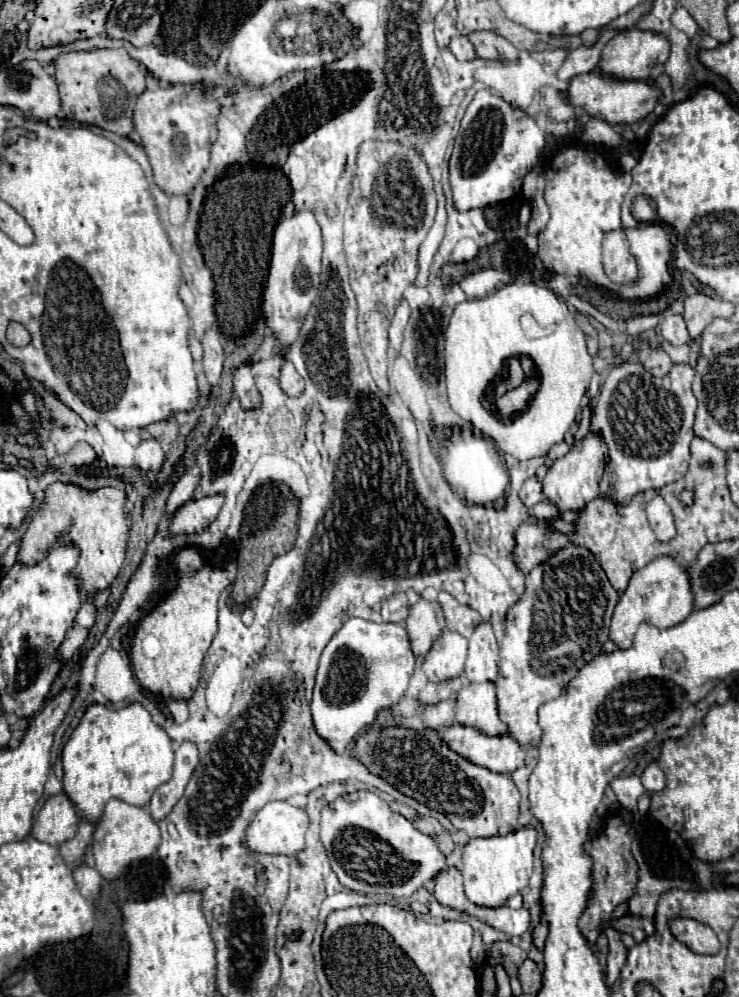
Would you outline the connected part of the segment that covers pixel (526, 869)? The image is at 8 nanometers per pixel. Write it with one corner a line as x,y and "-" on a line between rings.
528,824
506,836
492,838
474,838
464,846
464,890
470,902
478,906
502,906
510,896
518,894
528,886
528,880
534,870
534,846
538,832

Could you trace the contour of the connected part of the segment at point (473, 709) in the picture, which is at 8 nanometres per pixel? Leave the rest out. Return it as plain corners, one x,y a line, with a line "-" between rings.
470,682
460,688
456,696
456,720
492,736
508,732
508,726
498,718
496,686
492,682

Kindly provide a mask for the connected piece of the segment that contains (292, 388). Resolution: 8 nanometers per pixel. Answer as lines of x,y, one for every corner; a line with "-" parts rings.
290,360
284,362
282,372
280,372
280,378
278,378
278,384
280,384
280,388
282,388
288,396
298,396
298,394
302,392
304,382
302,382
300,374
296,372
296,368
294,368
294,364
292,364

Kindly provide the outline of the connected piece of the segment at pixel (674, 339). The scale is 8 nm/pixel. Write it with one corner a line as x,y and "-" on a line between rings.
666,316
664,322
662,322
662,326
660,326
660,330
662,330
662,336
672,346
680,346
680,344
686,344
690,340
682,316

